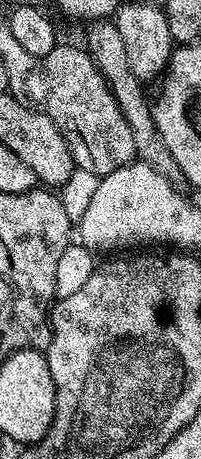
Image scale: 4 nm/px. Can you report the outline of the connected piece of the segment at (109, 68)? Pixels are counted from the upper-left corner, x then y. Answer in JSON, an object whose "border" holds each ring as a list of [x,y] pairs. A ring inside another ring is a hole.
{"border":[[[95,20],[86,27],[87,43],[85,49],[94,62],[99,65],[99,71],[105,76],[107,87],[113,92],[117,104],[121,108],[121,116],[125,116],[125,124],[133,132],[133,144],[138,161],[145,162],[161,172],[174,186],[182,187],[185,179],[181,168],[177,168],[177,160],[169,156],[169,148],[165,148],[165,140],[161,140],[161,132],[157,132],[155,111],[152,103],[147,102],[144,83],[133,76],[133,68],[129,68],[129,59],[125,56],[125,43],[121,40],[121,32],[117,32],[114,21]]]}

